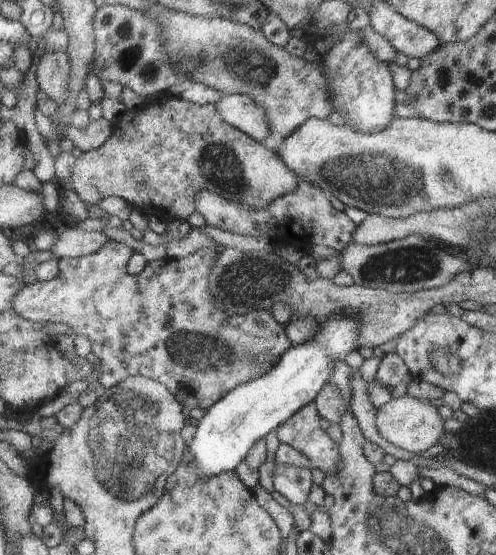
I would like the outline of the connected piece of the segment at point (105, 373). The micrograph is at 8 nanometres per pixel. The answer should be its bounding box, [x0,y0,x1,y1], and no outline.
[16,240,294,409]

